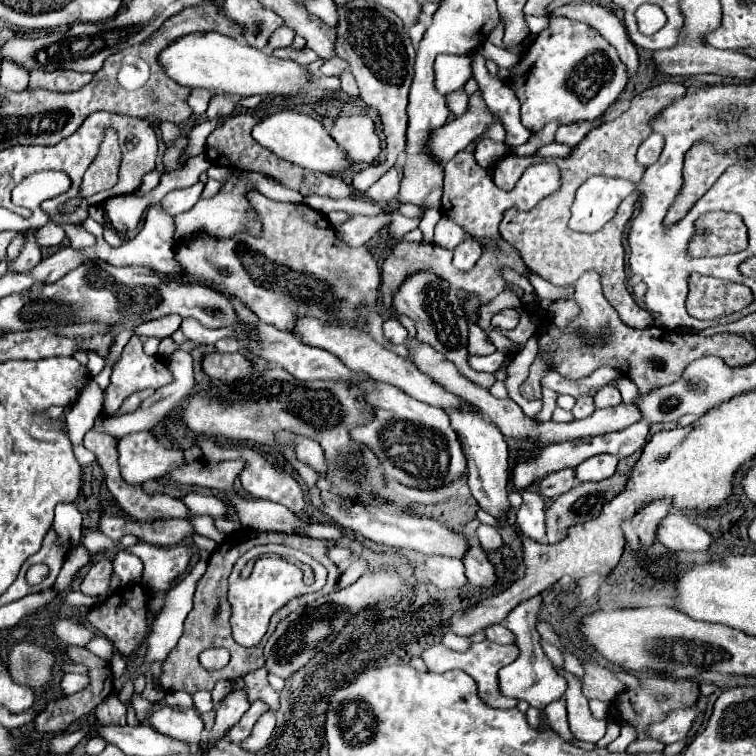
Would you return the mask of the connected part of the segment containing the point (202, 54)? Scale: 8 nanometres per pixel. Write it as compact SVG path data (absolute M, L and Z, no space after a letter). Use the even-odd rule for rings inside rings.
M193 32L177 38L165 46L159 54L159 64L165 74L177 84L187 88L207 88L213 92L225 92L235 96L271 94L271 96L295 96L307 84L307 68L293 60L281 60L273 54L261 52L243 40L223 36L217 32Z

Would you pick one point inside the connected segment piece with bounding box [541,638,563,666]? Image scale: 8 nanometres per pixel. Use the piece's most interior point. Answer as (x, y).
(552, 652)

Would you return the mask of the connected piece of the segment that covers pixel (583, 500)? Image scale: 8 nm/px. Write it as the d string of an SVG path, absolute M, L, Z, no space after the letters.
M615 472L611 478L607 480L601 480L601 482L587 482L587 484L577 484L573 486L569 492L561 494L553 506L547 508L547 542L549 544L555 544L557 540L563 540L565 538L565 532L569 532L569 528L573 524L583 524L583 522L589 522L593 518L597 518L601 514L601 508L613 500L613 496L617 496L619 492L625 490L625 484L629 480L629 474L619 474Z

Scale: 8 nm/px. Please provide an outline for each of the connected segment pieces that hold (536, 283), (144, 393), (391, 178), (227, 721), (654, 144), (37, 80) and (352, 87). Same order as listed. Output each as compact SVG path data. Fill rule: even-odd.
M533 272L527 273L526 277L529 278L531 286L535 288L535 292L539 294L539 298L551 298L551 300L555 300L555 298L559 298L559 296L563 296L563 300L573 298L573 288L557 288L557 286L553 286L553 284L545 282L541 276L537 276L537 274L533 274Z
M141 390L141 392L135 392L135 394L133 394L131 398L127 398L127 400L123 402L123 406L117 410L117 416L135 412L135 410L141 406L141 402L143 402L145 398L149 398L149 396L153 396L153 394L155 394L155 390Z
M393 166L367 190L367 198L375 202L391 202L399 192L399 182L401 172L397 172L397 166Z
M235 678L231 684L231 692L219 702L217 706L217 716L215 716L215 726L209 734L209 738L205 740L207 744L217 742L219 738L225 736L225 732L249 710L249 700L247 700L247 692L245 692L245 682L243 678Z
M651 134L641 146L639 146L639 152L637 152L637 162L643 164L645 168L655 164L657 158L661 156L661 148L663 148L665 140L661 140L661 134Z
M33 70L31 72L31 86L41 86L47 90L57 90L57 92L75 92L88 84L93 78L93 74L88 72L71 72L71 70L53 70L53 72L41 72Z
M345 70L345 72L339 76L339 80L341 80L341 88L343 88L343 92L347 92L347 94L349 94L349 96L353 96L353 98L357 98L357 96L359 96L357 84L355 84L355 80L353 80L353 76L351 76L351 72L349 72L349 70Z

